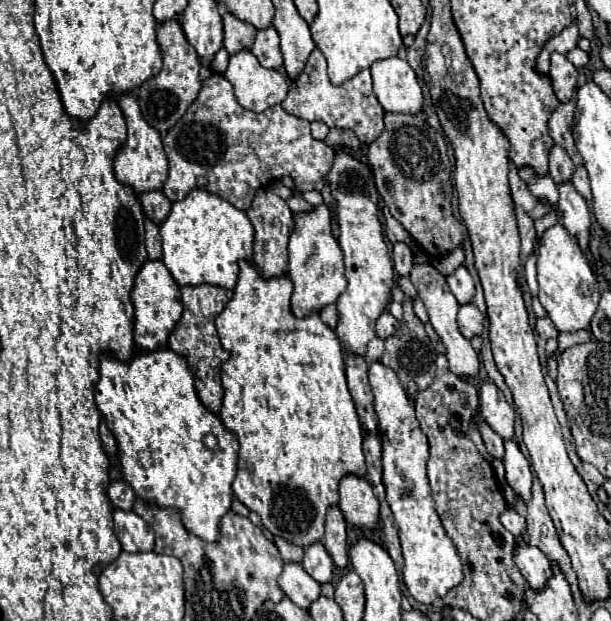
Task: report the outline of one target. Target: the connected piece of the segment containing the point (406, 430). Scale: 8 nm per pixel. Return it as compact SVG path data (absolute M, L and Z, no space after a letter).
M374 361L368 367L370 387L374 393L374 409L380 419L380 439L382 439L382 483L386 487L386 501L394 513L394 521L400 533L404 569L402 579L410 595L424 605L432 605L436 599L444 597L452 587L462 583L462 561L456 545L446 535L440 517L434 511L434 501L430 495L430 483L426 475L428 461L428 439L420 431L414 417L414 403L406 397L396 373Z

